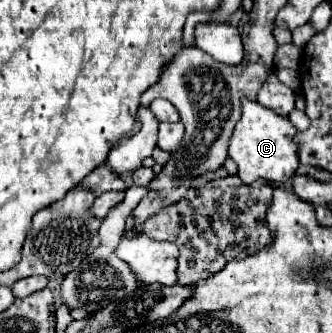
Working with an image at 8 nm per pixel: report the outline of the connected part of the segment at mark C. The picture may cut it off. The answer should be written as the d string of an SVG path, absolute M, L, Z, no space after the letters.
M243 99L243 115L229 143L229 157L239 165L239 179L243 183L253 183L257 179L267 183L285 183L291 179L299 167L297 143L293 141L295 135L297 129L291 125L289 117L279 117L261 103Z

